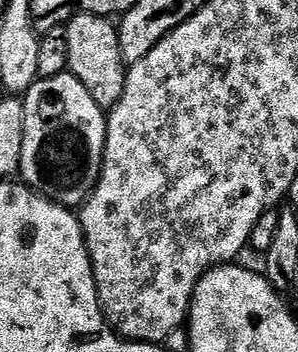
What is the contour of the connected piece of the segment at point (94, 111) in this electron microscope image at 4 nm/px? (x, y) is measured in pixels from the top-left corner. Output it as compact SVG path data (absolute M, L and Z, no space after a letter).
M68 72L52 78L40 78L22 95L25 108L25 140L21 144L21 168L18 177L23 185L42 194L49 201L68 208L82 207L95 182L99 178L99 167L103 165L103 145L107 135L107 114L89 96L85 84Z

